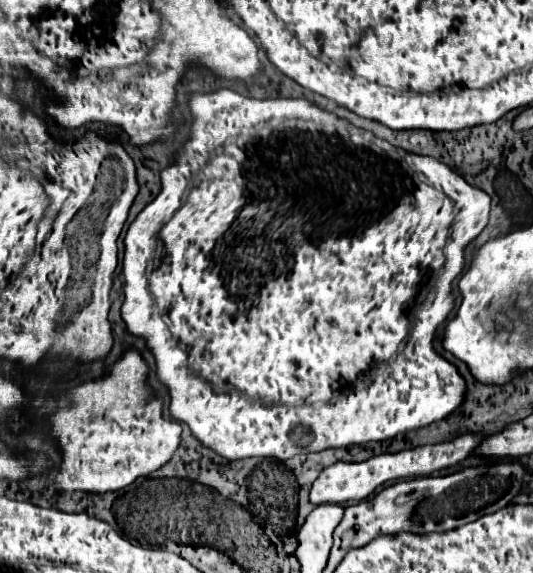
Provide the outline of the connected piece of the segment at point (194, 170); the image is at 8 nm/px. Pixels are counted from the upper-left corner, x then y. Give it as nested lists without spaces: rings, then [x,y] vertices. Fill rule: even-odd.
[[[216,89],[210,93],[190,93],[188,107],[192,113],[190,137],[178,151],[174,163],[162,169],[162,187],[158,197],[154,197],[154,201],[150,201],[130,225],[124,239],[126,251],[122,269],[122,319],[128,331],[134,337],[142,337],[154,355],[156,379],[168,389],[170,395],[170,415],[176,421],[186,423],[204,447],[224,459],[236,461],[248,457],[270,457],[286,461],[300,453],[308,455],[324,449],[392,439],[400,433],[428,427],[430,423],[454,413],[454,409],[458,409],[458,405],[466,399],[466,383],[458,369],[436,353],[434,337],[454,307],[452,281],[464,269],[464,249],[488,225],[490,195],[466,183],[456,171],[438,159],[414,155],[402,147],[394,147],[384,139],[378,139],[374,133],[358,129],[346,119],[322,111],[306,99],[254,99],[232,89]],[[304,407],[314,409],[310,419],[300,417],[304,415]]]

